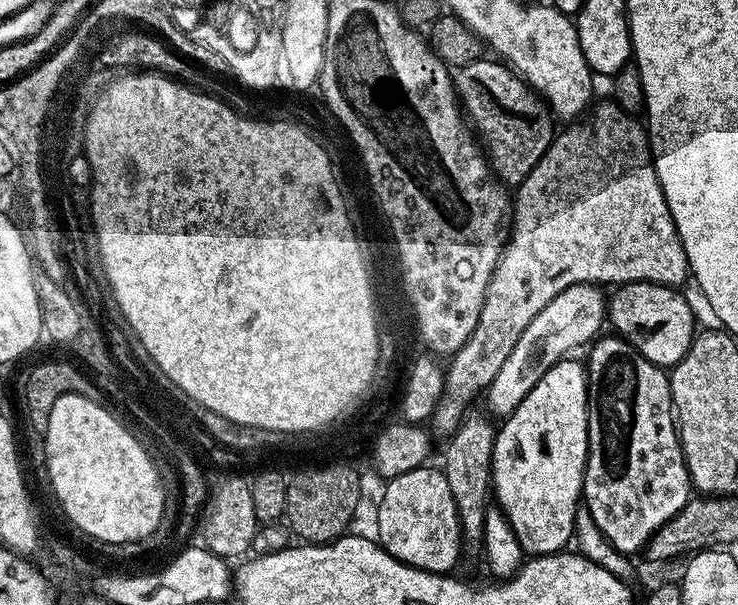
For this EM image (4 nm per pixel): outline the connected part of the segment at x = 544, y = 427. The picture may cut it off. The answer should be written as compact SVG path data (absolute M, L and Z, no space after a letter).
M576 358L558 360L548 368L546 374L538 378L538 386L526 394L509 416L503 417L496 429L490 488L523 551L532 556L549 556L569 547L576 512L582 504L584 464L588 460L588 373L581 361L579 364L572 359Z

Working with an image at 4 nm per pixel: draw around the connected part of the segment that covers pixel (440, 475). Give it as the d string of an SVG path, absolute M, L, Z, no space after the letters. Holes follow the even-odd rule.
M439 467L415 468L387 481L384 497L376 508L378 543L403 564L427 572L448 574L460 560L462 533L454 494L450 494L443 471ZM380 535L380 536L379 536Z

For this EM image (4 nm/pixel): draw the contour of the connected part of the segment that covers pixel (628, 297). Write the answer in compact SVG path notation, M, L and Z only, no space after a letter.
M638 280L619 285L606 304L606 320L613 324L621 337L633 344L650 362L665 370L671 369L686 354L698 331L692 308L675 287L666 284L647 284Z

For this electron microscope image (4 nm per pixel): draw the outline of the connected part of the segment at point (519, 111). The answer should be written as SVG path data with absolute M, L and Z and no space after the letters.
M472 60L455 69L454 83L470 117L471 127L478 133L490 157L492 171L505 185L518 186L551 146L554 117L535 88L517 76L507 64L492 60Z

